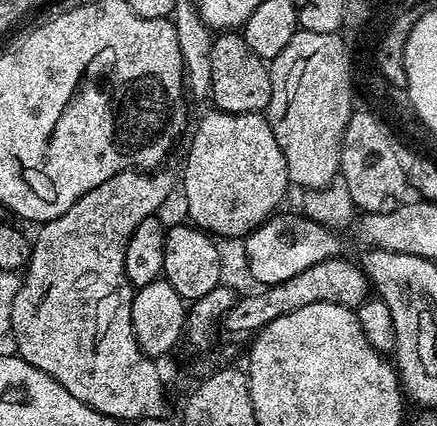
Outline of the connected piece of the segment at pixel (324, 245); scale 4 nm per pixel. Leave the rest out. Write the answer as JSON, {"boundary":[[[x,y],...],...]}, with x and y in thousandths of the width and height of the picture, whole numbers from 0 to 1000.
{"boundary":[[[634,498],[604,523],[600,552],[570,554],[556,561],[558,596],[568,603],[568,634],[577,653],[597,674],[645,667],[664,657],[668,648],[682,648],[682,638],[700,638],[700,629],[716,627],[741,610],[776,606],[789,594],[787,577],[767,538],[737,523],[723,523],[719,514],[696,507],[693,500],[650,502]]]}

